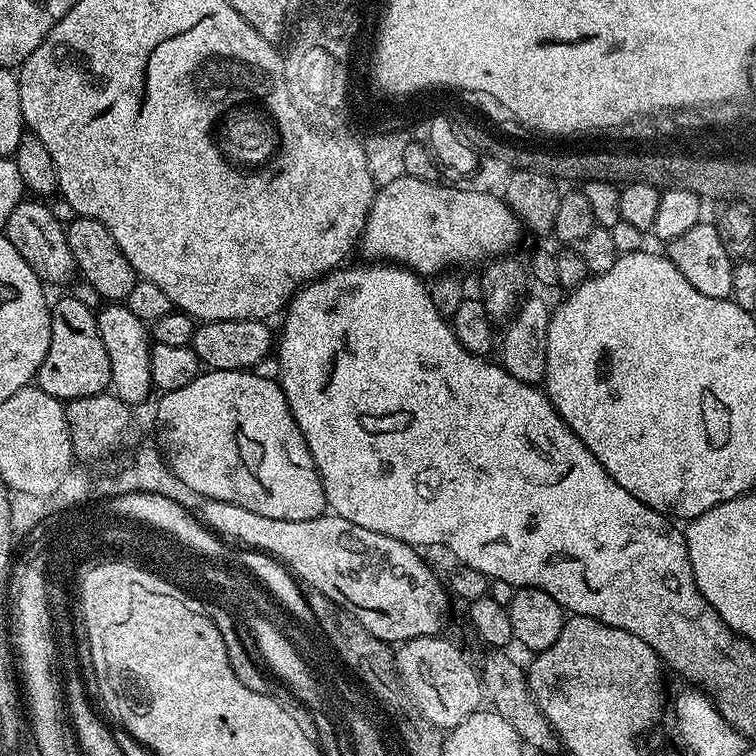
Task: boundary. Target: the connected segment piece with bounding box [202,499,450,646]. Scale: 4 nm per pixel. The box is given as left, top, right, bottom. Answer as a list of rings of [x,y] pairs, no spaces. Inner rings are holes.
[[[207,499],[203,501],[203,510],[203,523],[217,536],[279,561],[301,585],[317,588],[330,598],[330,602],[345,608],[359,624],[370,630],[370,634],[374,634],[374,638],[385,640],[390,646],[399,646],[415,636],[438,636],[445,631],[444,615],[448,612],[449,593],[446,588],[444,593],[439,578],[413,545],[390,538],[390,534],[378,534],[378,530],[365,530],[355,522],[346,522],[346,518],[331,514],[309,520],[262,518],[262,514],[254,514],[254,510],[246,510],[243,506]]]

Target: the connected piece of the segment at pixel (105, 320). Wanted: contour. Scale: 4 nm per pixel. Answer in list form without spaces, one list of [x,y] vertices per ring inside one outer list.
[[[108,302],[96,312],[96,325],[102,334],[102,346],[110,354],[111,391],[130,406],[137,406],[153,391],[150,378],[150,354],[153,341],[149,335],[149,325],[130,314],[127,303]]]

